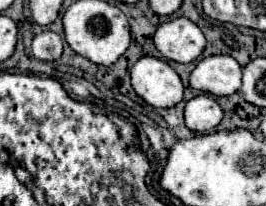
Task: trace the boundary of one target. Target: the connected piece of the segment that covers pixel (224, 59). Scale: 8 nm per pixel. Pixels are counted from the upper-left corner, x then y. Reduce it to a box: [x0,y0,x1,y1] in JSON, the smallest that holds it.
[189,55,241,95]

